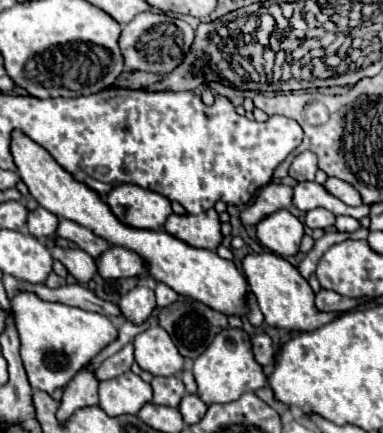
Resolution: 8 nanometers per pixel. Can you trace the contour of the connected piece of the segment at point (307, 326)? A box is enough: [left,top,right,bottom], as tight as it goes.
[242,251,340,331]

